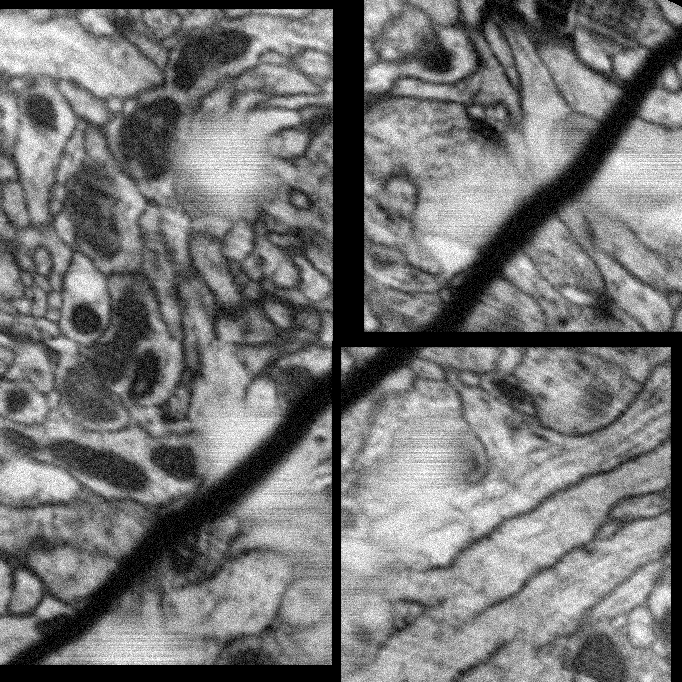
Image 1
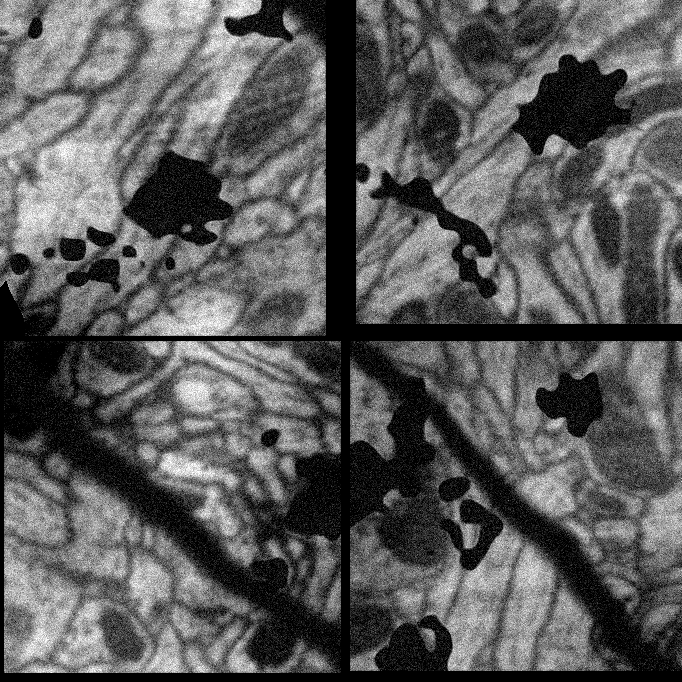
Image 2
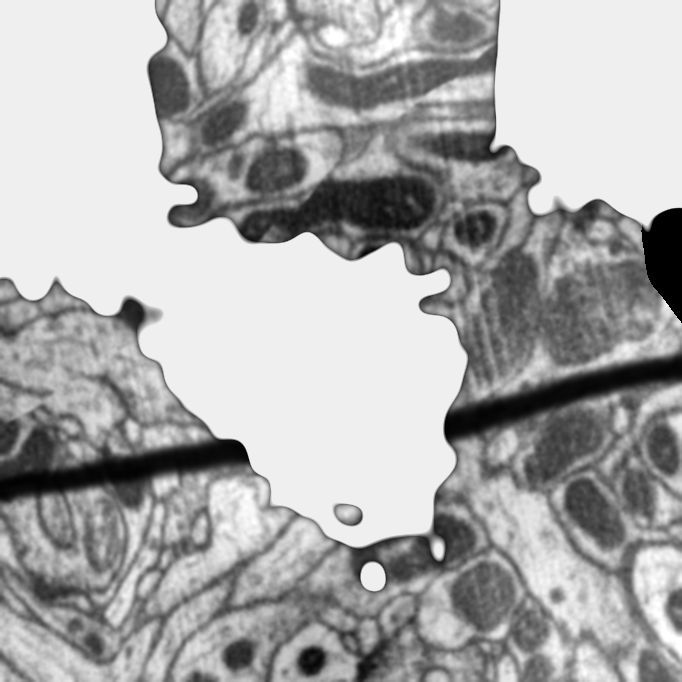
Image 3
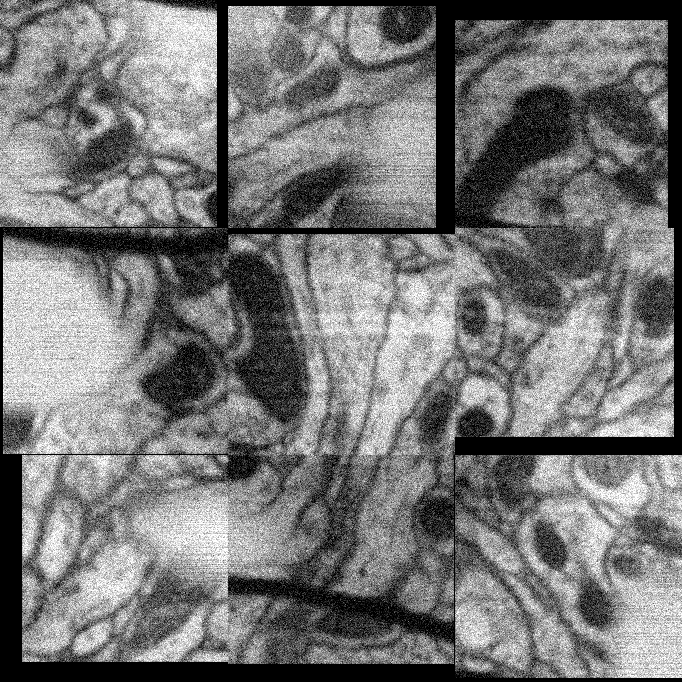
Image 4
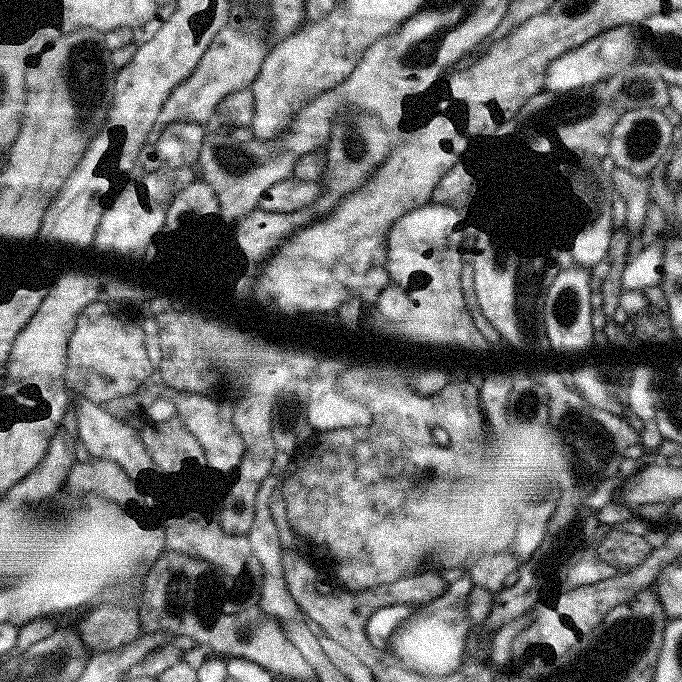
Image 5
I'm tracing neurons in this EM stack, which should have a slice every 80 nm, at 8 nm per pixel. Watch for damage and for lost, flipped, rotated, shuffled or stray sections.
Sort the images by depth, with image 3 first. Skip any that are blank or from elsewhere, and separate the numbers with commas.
3, 4, 2, 1, 5

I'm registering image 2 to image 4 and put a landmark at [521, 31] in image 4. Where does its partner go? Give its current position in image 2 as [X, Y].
[672, 609]

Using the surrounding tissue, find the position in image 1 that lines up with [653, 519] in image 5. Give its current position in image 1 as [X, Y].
[123, 34]

